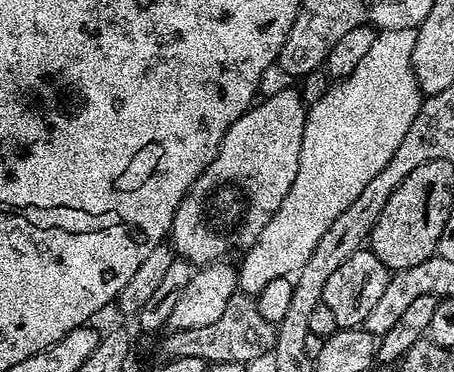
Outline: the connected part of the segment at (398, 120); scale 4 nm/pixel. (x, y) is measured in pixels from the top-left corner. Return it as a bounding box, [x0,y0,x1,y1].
[238,29,422,295]

